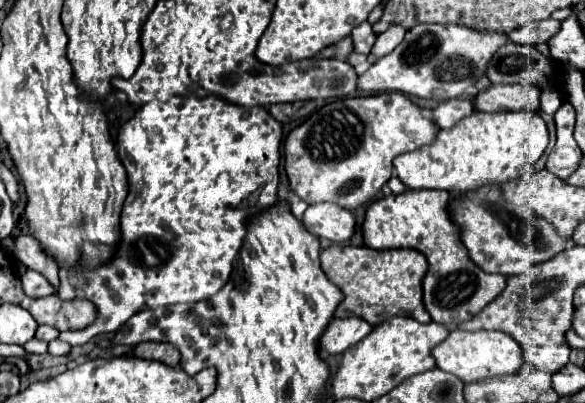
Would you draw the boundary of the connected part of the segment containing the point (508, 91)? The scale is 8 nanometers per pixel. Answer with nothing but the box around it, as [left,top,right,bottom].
[475,85,539,113]

